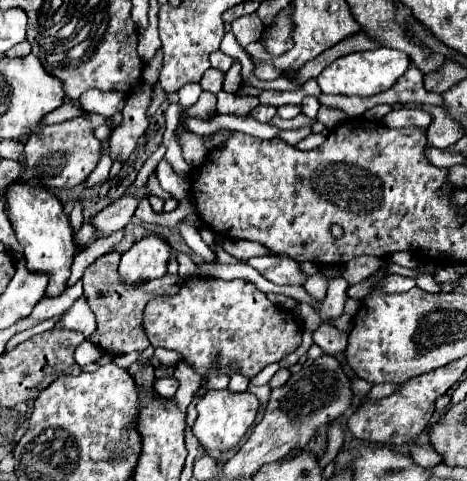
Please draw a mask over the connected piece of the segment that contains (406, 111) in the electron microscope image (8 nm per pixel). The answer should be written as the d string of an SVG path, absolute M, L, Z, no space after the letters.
M400 108L400 110L392 110L390 114L386 114L382 122L388 128L406 128L406 126L428 128L432 122L432 116L422 112L420 108Z

